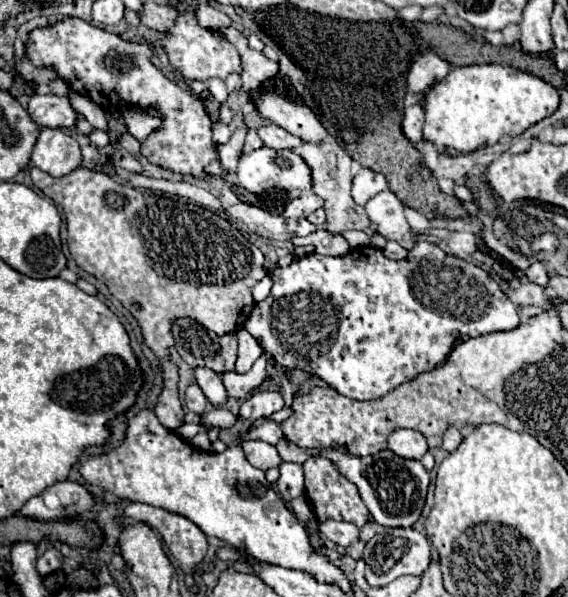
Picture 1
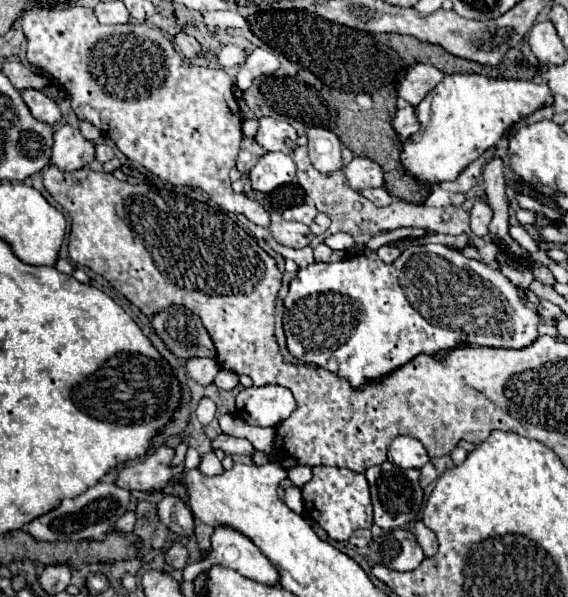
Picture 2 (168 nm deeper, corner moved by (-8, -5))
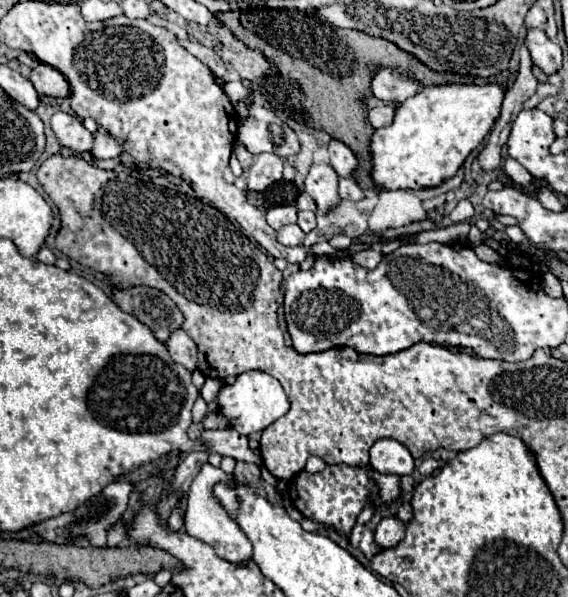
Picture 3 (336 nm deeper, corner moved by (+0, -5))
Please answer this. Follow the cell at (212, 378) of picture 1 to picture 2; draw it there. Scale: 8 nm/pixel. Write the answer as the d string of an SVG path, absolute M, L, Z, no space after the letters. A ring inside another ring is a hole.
M204 357L186 359L186 369L188 369L188 375L200 385L210 385L214 381L216 373L220 371L220 367L214 359L204 359Z

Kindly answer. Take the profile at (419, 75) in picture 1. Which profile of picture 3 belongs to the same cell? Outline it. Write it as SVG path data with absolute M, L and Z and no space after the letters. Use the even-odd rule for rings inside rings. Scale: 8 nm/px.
M380 69L372 79L372 95L384 103L404 103L414 97L420 89L420 83L410 75L398 75L394 69Z

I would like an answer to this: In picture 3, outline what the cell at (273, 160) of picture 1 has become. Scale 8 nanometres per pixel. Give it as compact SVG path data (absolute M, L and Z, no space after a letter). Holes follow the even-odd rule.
M260 153L254 161L254 165L248 169L246 183L252 191L264 191L274 181L282 179L284 161L274 153Z

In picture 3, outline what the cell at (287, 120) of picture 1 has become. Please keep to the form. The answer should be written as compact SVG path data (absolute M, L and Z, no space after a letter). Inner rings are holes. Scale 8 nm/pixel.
M312 165L306 177L306 191L318 205L318 211L330 211L340 201L338 175L330 165Z

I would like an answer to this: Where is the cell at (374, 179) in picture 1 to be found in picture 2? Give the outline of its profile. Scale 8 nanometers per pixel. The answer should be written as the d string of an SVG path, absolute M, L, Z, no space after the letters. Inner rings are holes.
M354 157L346 167L346 177L350 179L352 189L368 189L368 187L384 187L384 175L378 163L368 157Z

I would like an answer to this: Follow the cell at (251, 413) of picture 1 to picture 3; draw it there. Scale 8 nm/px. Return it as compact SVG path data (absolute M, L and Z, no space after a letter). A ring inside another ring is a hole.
M246 371L246 373L238 375L234 385L224 385L220 389L218 401L220 401L222 415L242 435L252 435L256 431L264 431L276 419L286 415L290 409L290 401L286 397L282 385L278 383L278 379L274 379L262 371Z

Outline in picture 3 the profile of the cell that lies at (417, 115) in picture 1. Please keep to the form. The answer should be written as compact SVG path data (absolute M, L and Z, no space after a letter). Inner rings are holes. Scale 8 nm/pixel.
M380 105L380 107L374 107L368 111L368 121L374 129L380 129L380 127L386 127L392 123L394 119L394 107L392 105Z

